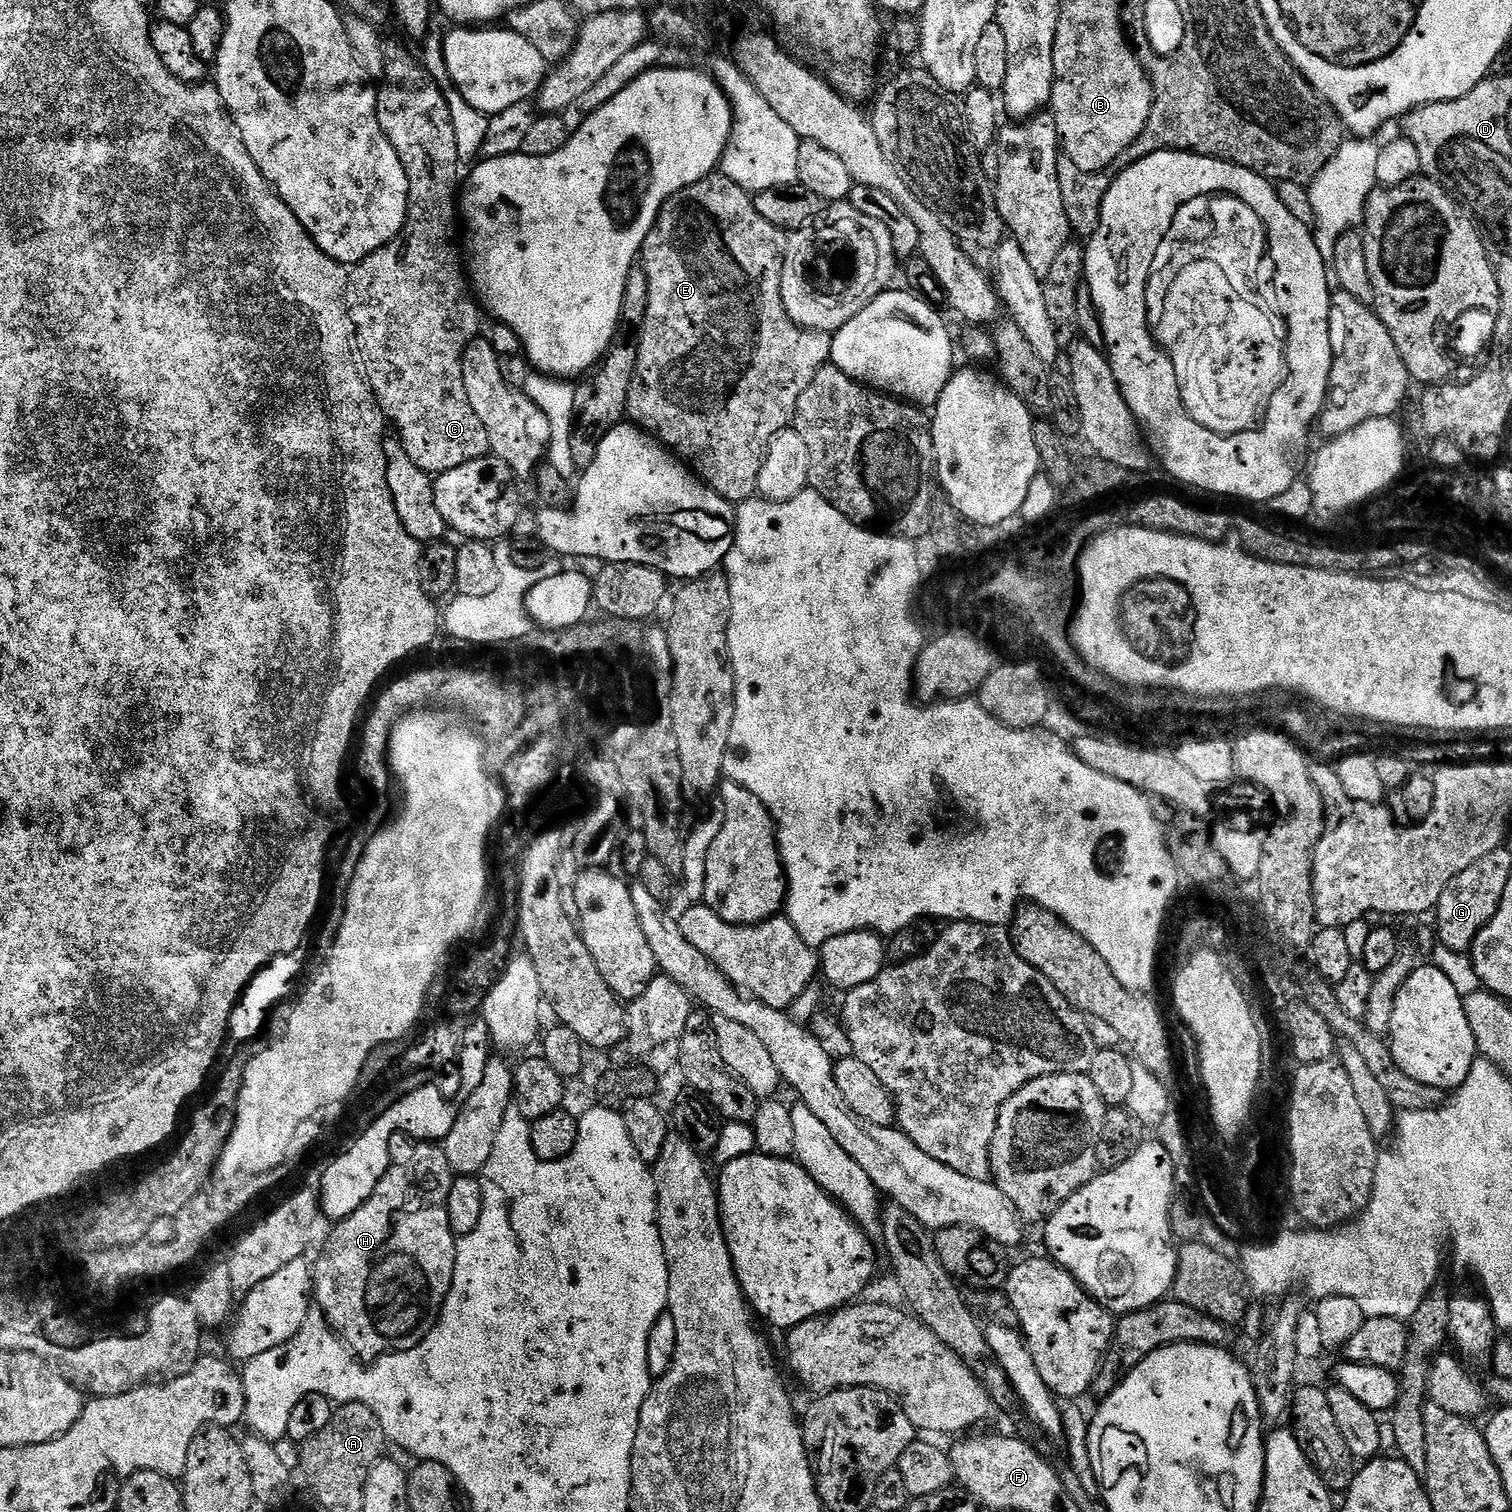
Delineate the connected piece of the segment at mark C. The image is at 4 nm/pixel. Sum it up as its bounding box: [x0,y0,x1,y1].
[346,43,490,474]

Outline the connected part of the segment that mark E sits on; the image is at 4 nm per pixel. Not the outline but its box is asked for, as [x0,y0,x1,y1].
[627,170,832,506]

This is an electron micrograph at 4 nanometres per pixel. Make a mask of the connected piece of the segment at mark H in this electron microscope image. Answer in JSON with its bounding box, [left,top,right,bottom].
[314,1142,458,1362]

